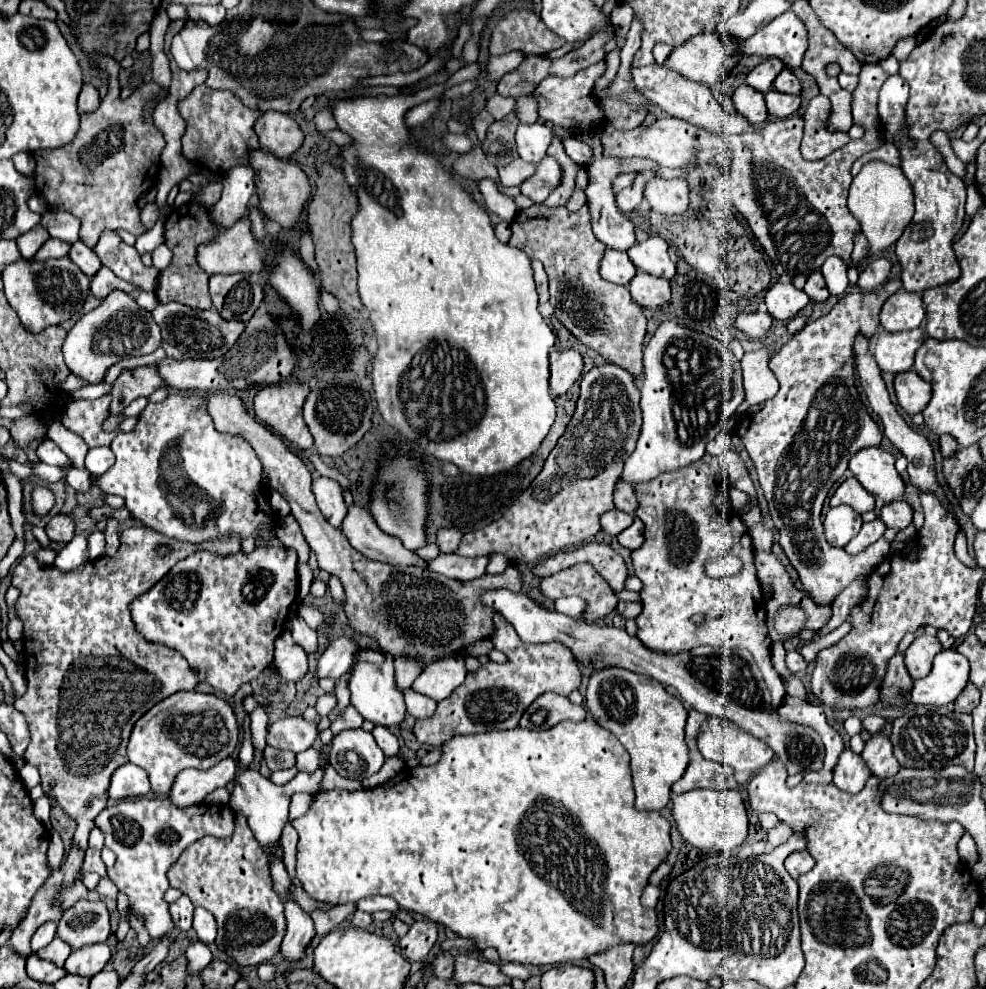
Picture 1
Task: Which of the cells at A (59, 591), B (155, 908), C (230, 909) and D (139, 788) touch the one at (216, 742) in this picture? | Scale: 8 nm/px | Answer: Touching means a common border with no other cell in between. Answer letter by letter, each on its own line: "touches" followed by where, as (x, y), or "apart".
A: touches (146, 712)
B: touches (159, 796)
C: apart
D: touches (146, 774)

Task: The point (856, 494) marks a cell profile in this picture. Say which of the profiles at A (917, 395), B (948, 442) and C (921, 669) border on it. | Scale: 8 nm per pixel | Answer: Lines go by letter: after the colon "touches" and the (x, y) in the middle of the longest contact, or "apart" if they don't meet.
A: apart
B: apart
C: apart

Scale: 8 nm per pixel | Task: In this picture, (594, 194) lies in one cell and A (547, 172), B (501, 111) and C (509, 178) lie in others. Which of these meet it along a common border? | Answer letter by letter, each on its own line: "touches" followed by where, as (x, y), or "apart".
A: apart
B: apart
C: apart

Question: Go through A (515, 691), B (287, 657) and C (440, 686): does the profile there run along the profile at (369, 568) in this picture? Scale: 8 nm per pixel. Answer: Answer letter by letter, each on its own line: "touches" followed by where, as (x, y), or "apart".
A: touches (493, 625)
B: apart
C: touches (441, 659)

